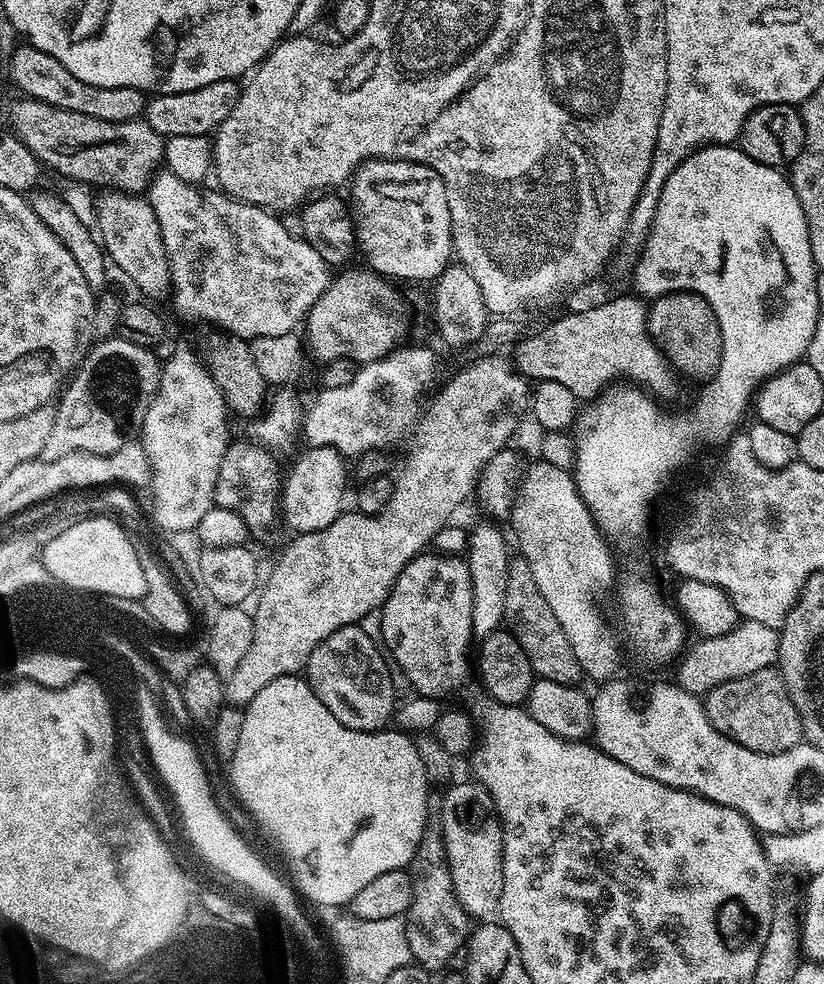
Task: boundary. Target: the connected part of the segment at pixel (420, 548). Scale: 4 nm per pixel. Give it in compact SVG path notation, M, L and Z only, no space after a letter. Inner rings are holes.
M497 354L494 356L482 356L473 359L473 364L468 364L436 397L432 400L432 405L423 409L422 415L414 429L414 435L411 437L412 449L408 452L408 465L400 472L400 477L395 477L392 486L392 497L390 502L386 502L386 506L378 514L366 516L363 512L355 510L345 511L334 522L330 522L330 526L326 526L322 530L314 530L313 532L301 532L293 535L292 541L284 548L284 553L276 560L276 565L272 568L272 573L267 573L266 579L263 581L262 587L259 589L258 595L255 597L254 615L254 642L250 642L250 650L246 650L242 662L238 662L238 670L234 670L234 674L230 674L226 678L224 686L224 699L232 706L247 706L258 694L258 690L263 690L265 686L270 686L270 682L274 682L283 676L294 676L303 673L308 667L308 659L310 654L314 654L314 650L318 646L318 642L322 642L326 638L330 638L330 634L334 634L334 630L342 630L351 624L359 625L364 615L370 614L371 611L381 609L386 602L386 598L390 594L390 590L394 586L394 582L398 578L398 574L402 574L402 570L406 565L419 556L433 543L435 535L444 528L453 518L452 511L463 502L467 496L471 497L476 490L476 483L480 480L480 473L484 471L484 464L490 462L490 458L494 458L496 452L500 452L503 448L509 447L512 435L516 432L516 427L520 424L520 419L526 416L530 408L530 384L525 377L521 376L516 370L516 365L511 359L507 360L507 355Z

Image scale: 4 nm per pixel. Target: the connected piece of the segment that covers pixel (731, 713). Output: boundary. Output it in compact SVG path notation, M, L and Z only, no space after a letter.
M775 667L754 670L740 680L722 682L703 697L704 709L710 722L723 736L762 754L785 752L801 743L804 731L798 710L788 697L779 671Z

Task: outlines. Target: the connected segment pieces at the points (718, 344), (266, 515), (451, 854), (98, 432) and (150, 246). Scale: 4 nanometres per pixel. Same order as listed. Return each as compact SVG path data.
M669 292L655 297L648 308L648 332L673 369L683 377L706 382L720 370L724 335L708 300L693 292Z
M229 443L225 456L218 469L217 485L214 486L213 498L215 507L225 508L238 514L248 527L253 537L268 536L281 519L280 494L282 491L282 468L276 465L276 460L269 449L261 444Z
M448 808L444 813L438 816L440 829L444 835L446 842L446 858L450 866L450 878L454 882L454 890L458 894L458 902L462 902L462 906L468 911L469 917L484 916L480 918L488 918L488 916L497 911L500 907L500 899L502 898L502 862L504 858L504 841L502 832L495 823L492 824L471 824L468 820L460 817L460 812L456 808Z
M104 338L93 343L85 352L74 375L67 381L68 389L65 390L64 397L63 392L59 397L54 426L50 429L50 438L46 438L42 453L43 459L62 458L71 452L89 452L113 457L132 435L135 437L141 431L147 408L160 388L161 365L161 361L156 359L155 351L123 338Z
M108 190L103 195L96 204L94 228L107 259L120 267L121 274L128 276L129 282L144 295L141 297L157 302L172 292L172 275L166 242L162 242L162 230L150 202L143 195L130 192Z

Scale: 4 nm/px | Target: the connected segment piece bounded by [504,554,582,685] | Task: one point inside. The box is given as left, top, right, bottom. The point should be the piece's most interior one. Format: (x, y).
(527, 615)

